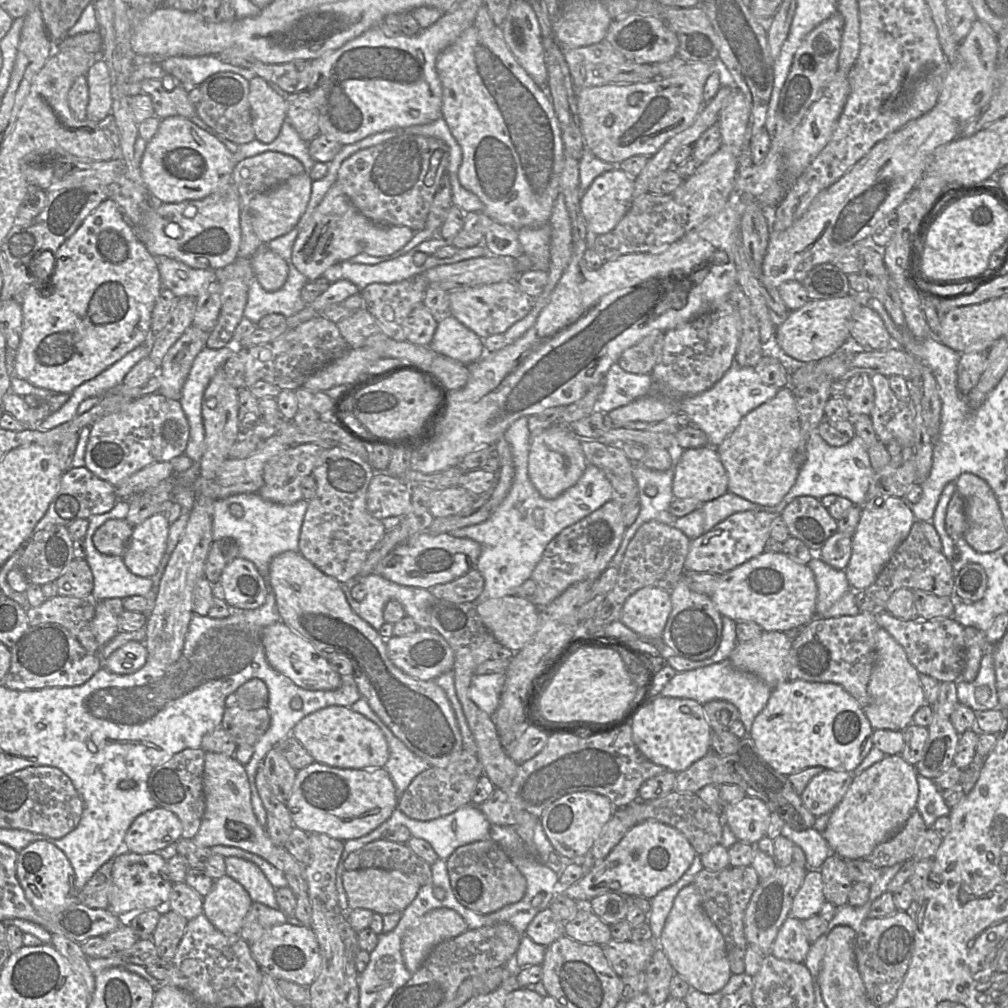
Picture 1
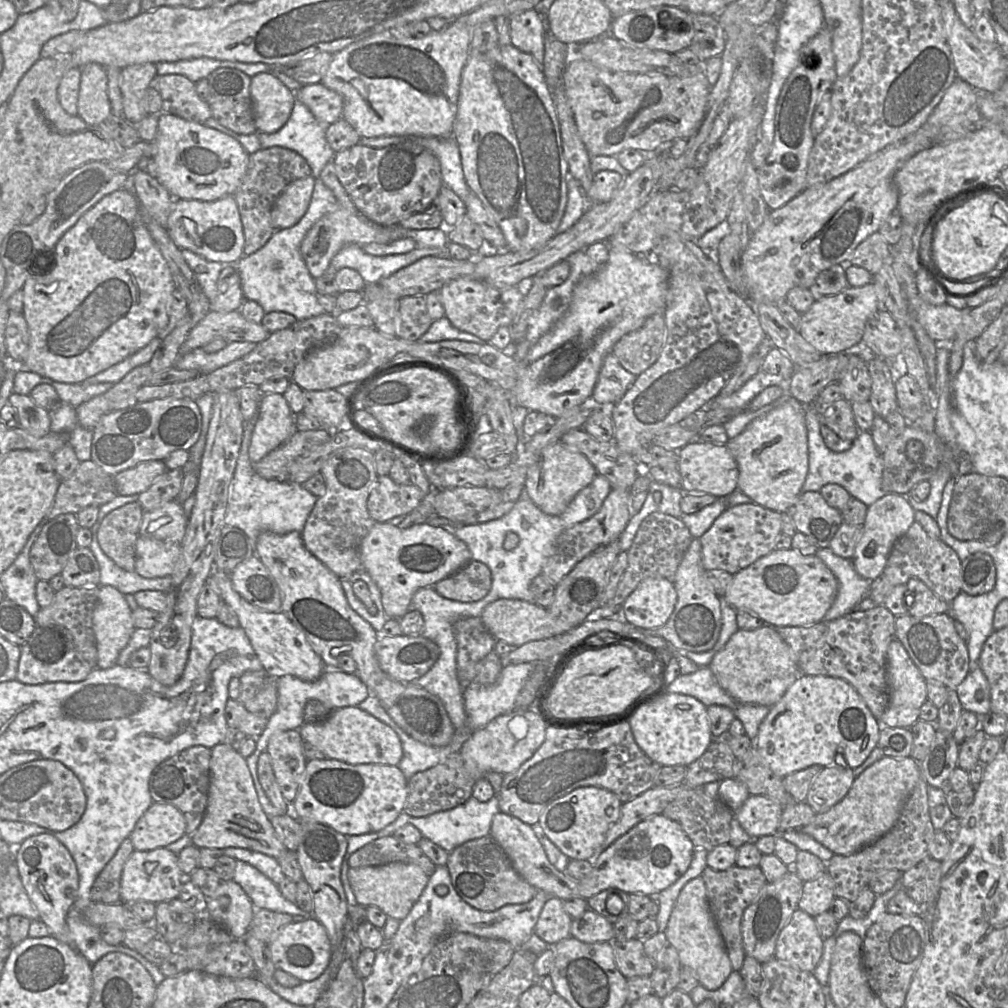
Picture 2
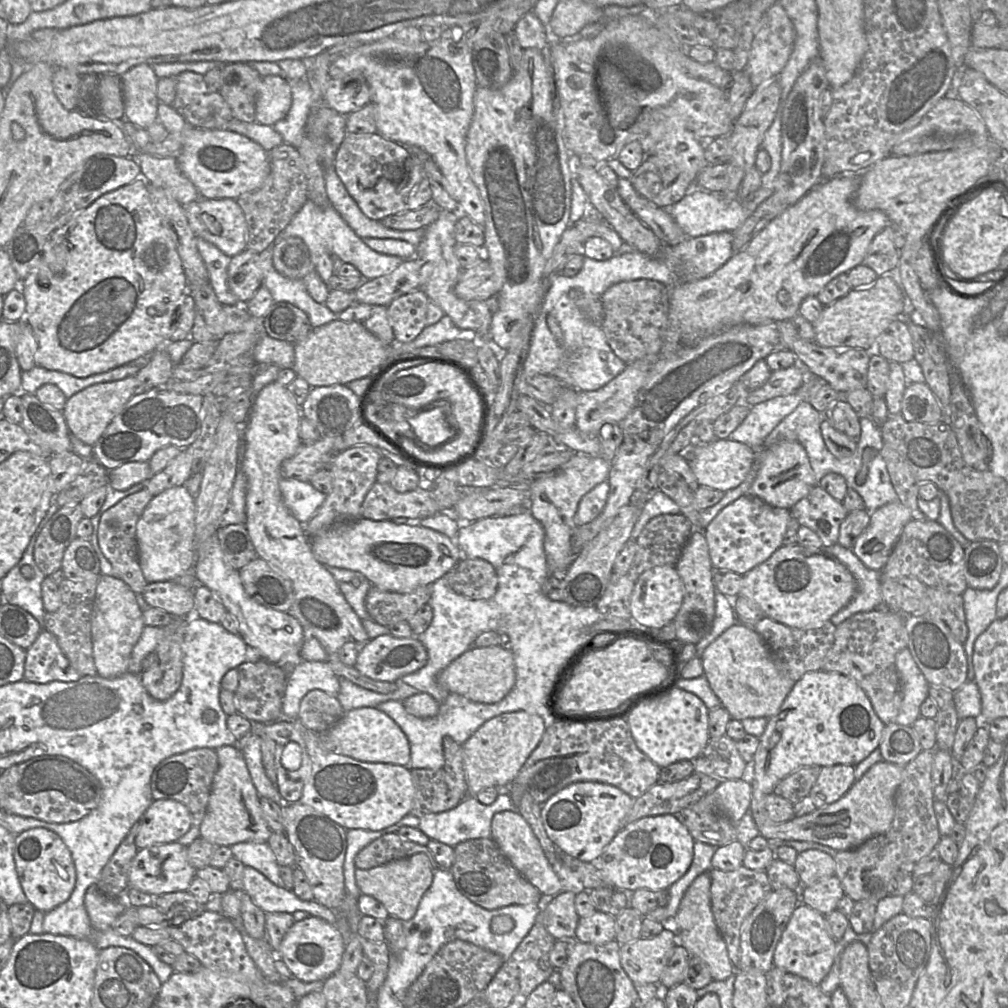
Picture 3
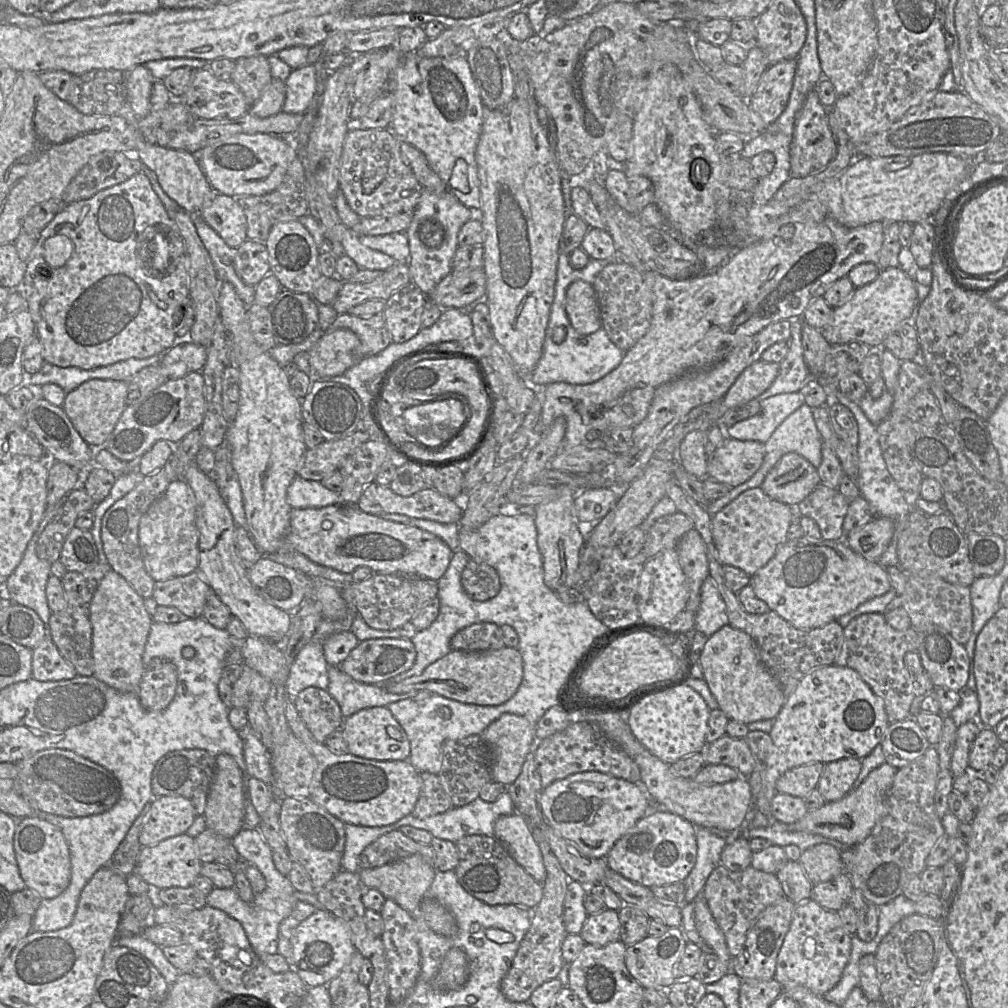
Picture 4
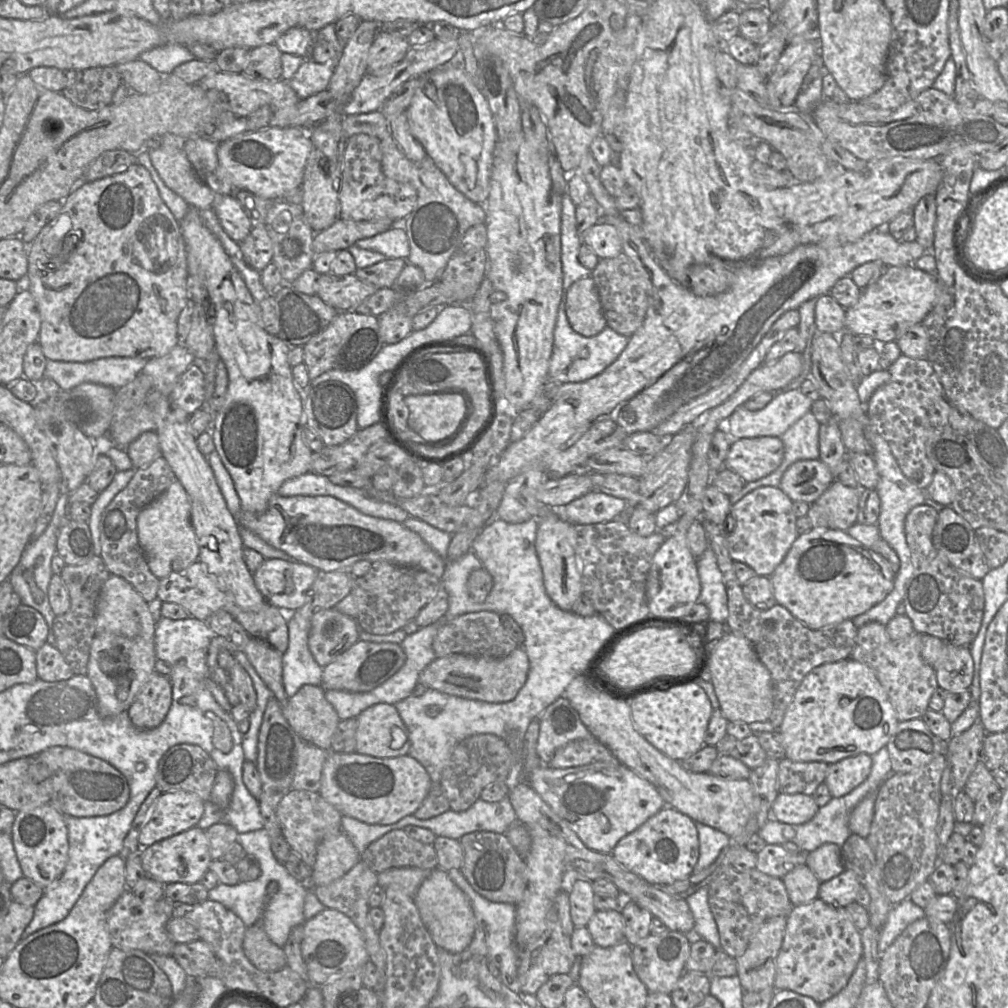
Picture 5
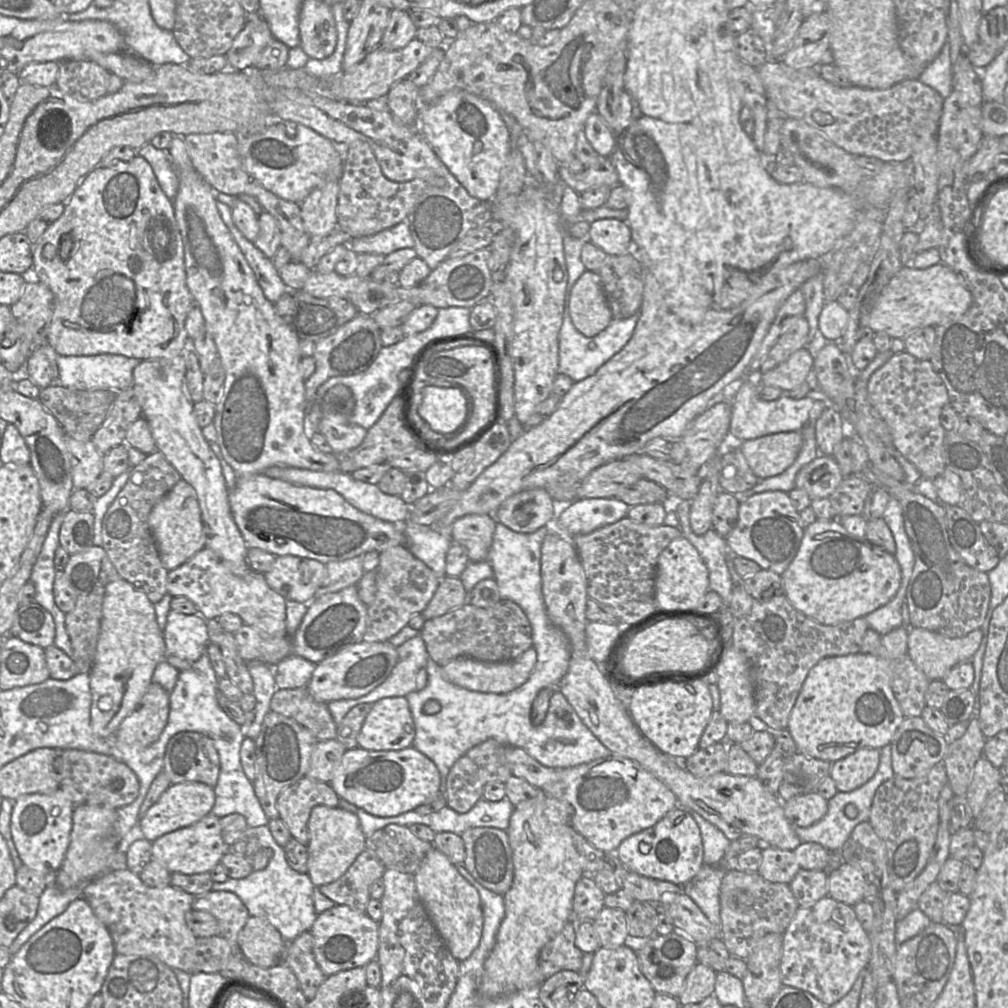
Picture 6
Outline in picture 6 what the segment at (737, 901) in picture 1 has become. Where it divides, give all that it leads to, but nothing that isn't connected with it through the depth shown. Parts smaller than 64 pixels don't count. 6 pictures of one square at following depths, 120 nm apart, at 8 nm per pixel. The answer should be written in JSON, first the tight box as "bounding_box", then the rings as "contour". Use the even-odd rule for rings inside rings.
{"bounding_box":[720,866,799,960],"contour":[[[736,866],[728,867],[720,886],[720,918],[721,939],[731,956],[746,960],[752,953],[756,943],[769,933],[784,934],[791,920],[799,908],[789,884],[770,882],[765,880],[758,872],[746,872]],[[737,892],[749,892],[753,896],[753,904],[747,908],[739,908],[735,903]]]}

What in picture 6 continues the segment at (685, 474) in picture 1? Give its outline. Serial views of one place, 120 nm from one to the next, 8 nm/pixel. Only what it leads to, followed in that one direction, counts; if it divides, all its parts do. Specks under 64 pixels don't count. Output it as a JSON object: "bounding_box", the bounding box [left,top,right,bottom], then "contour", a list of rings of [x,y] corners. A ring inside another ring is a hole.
{"bounding_box":[739,431,802,480],"contour":[[[791,431],[745,440],[739,449],[753,473],[763,480],[779,475],[790,467],[802,444],[801,431]]]}

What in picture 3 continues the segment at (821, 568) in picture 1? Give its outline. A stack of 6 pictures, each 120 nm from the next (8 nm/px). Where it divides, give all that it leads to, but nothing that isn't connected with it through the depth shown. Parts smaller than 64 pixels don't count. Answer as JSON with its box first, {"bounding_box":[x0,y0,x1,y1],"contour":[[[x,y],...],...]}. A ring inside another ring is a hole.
{"bounding_box":[825,543,883,626],"contour":[[[838,543],[825,548],[847,567],[857,583],[857,591],[853,599],[836,613],[830,622],[838,626],[852,615],[872,611],[879,603],[883,602],[879,571],[866,567],[851,549]]]}

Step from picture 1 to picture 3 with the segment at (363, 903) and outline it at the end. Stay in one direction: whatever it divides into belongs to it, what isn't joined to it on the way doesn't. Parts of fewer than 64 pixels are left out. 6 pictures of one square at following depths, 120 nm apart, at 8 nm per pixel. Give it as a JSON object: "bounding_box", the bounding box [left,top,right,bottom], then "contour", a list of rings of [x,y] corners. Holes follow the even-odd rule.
{"bounding_box":[355,853,434,921],"contour":[[[423,853],[390,861],[370,869],[355,870],[355,879],[361,894],[380,901],[390,916],[402,921],[410,920],[416,913],[420,900],[433,881],[434,870]]]}

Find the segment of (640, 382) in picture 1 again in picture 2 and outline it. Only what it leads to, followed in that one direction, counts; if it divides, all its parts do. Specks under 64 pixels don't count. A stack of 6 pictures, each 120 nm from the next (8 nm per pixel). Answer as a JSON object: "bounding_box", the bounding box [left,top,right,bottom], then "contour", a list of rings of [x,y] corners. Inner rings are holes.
{"bounding_box":[591,352,636,406],"contour":[[[613,352],[609,353],[601,366],[591,396],[591,403],[594,406],[617,403],[633,385],[636,378],[636,375],[621,365],[618,357]]]}

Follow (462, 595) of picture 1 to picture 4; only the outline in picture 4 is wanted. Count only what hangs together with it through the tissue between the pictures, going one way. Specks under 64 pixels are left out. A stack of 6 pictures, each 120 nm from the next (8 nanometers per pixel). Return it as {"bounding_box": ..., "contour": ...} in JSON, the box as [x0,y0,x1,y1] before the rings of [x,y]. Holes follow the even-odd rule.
{"bounding_box":[461,559,500,601],"contour":[[[472,559],[461,574],[461,584],[466,594],[474,601],[488,601],[500,591],[500,579],[495,568]]]}

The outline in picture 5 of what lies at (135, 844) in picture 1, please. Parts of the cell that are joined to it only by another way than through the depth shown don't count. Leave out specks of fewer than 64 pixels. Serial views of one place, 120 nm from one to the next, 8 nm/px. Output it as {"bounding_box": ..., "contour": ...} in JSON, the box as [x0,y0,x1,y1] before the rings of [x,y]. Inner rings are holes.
{"bounding_box":[138,790,205,847],"contour":[[[184,790],[162,793],[140,831],[138,842],[147,847],[197,826],[205,802],[195,793]]]}

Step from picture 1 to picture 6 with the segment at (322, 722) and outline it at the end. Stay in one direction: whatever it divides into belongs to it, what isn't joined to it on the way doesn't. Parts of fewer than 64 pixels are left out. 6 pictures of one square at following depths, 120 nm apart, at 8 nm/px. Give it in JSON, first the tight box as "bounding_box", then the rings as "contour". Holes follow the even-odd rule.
{"bounding_box":[357,697,415,751],"contour":[[[387,697],[372,704],[357,736],[357,747],[370,751],[412,746],[415,727],[406,697]]]}

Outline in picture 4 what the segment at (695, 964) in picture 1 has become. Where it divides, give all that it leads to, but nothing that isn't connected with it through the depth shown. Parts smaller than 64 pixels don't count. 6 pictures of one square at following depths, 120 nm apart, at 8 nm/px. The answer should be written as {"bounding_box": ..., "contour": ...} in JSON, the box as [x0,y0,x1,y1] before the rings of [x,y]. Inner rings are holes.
{"bounding_box":[693,895,732,963],"contour":[[[700,895],[693,902],[694,920],[699,935],[713,953],[721,960],[731,963],[732,956],[729,953],[724,933],[713,918],[706,899]]]}

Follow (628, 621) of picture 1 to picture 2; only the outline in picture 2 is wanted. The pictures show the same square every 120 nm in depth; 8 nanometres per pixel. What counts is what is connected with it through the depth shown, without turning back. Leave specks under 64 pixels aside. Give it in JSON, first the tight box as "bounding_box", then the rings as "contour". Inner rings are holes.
{"bounding_box":[621,577,677,629],"contour":[[[648,577],[625,600],[621,618],[643,629],[659,629],[672,615],[677,603],[673,582],[662,577]]]}

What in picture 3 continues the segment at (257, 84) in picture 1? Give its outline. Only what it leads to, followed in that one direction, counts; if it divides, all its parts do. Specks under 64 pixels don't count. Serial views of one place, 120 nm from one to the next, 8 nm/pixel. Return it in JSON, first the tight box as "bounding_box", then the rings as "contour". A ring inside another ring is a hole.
{"bounding_box":[255,76,291,126],"contour":[[[283,76],[261,77],[255,103],[255,121],[273,126],[291,107],[291,83]]]}

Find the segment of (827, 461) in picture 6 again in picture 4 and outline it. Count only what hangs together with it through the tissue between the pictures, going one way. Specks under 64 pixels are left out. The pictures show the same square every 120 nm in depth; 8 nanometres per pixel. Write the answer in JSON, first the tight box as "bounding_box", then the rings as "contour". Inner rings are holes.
{"bounding_box":[760,452,820,505],"contour":[[[789,452],[773,466],[760,488],[774,500],[798,505],[820,483],[817,468],[803,456]]]}

